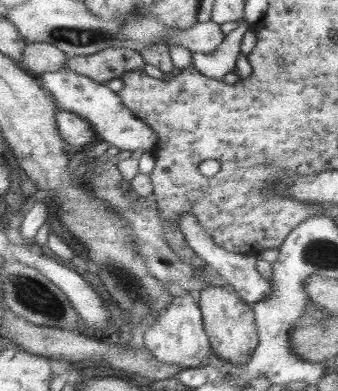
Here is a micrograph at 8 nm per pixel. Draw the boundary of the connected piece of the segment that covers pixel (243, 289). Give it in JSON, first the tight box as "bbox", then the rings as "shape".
{"bbox":[178,214,272,304],"shape":[[[187,214],[178,221],[178,226],[185,236],[185,241],[190,247],[211,269],[215,269],[219,275],[223,275],[227,285],[235,290],[241,299],[247,304],[254,304],[264,300],[272,290],[270,278],[263,277],[255,268],[256,257],[243,253],[233,253],[223,249],[217,245],[211,236],[200,227],[196,219]]]}

